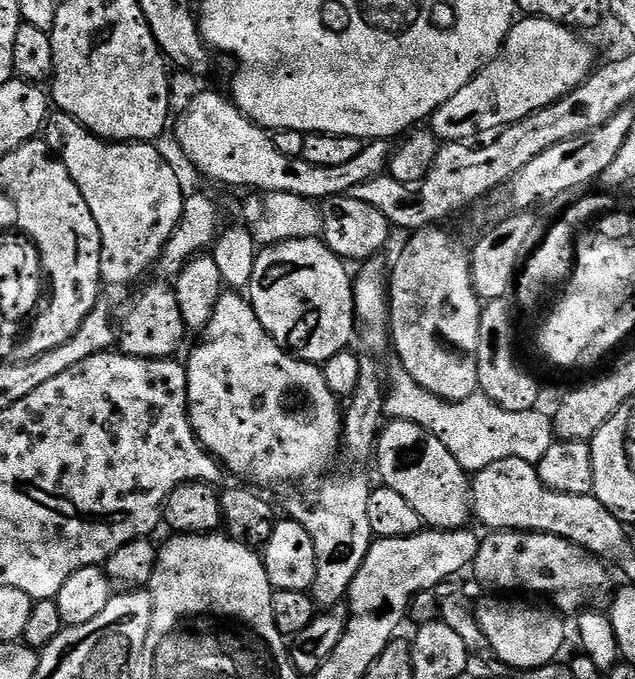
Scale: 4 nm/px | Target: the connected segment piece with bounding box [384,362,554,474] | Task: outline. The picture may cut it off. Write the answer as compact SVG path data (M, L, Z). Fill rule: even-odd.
M399 362L393 363L388 368L384 411L391 419L414 422L422 426L422 430L434 434L434 438L438 438L438 442L442 442L442 446L446 446L446 450L450 450L450 454L458 458L458 466L462 466L469 474L486 470L486 466L494 466L494 462L502 462L502 458L522 458L537 465L546 455L546 450L550 450L550 446L554 443L554 420L549 413L547 416L546 413L540 412L541 410L531 412L502 410L502 406L498 406L489 396L483 394L465 400L443 400L438 394L430 394L430 390L418 386L418 382L410 378L408 371Z

